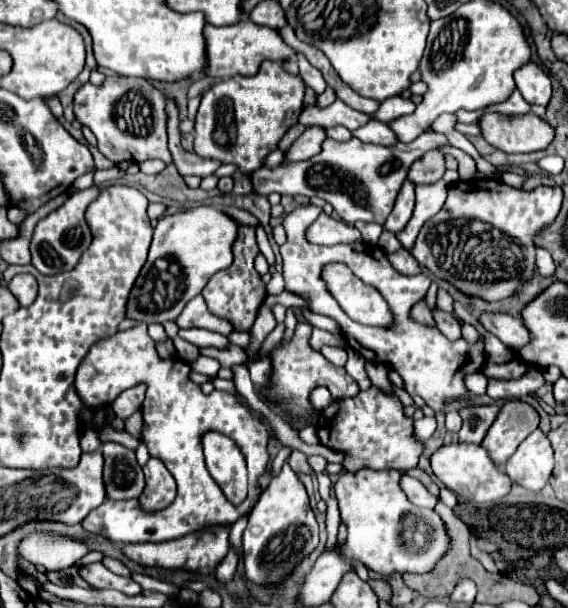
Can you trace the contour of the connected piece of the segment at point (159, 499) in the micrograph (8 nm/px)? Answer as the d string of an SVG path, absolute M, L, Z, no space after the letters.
M149 458L143 466L145 490L139 496L139 508L145 512L161 512L175 500L175 480L157 458Z

